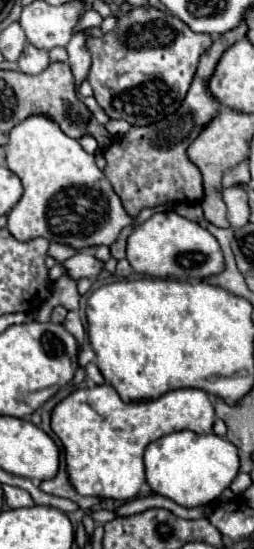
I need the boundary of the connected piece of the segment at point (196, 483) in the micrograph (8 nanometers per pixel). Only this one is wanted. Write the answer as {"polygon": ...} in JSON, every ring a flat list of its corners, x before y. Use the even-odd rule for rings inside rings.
{"polygon":[[178,431,158,441,152,441,144,453,146,481,156,495,168,497,182,507,208,505,224,489,230,487,238,473,238,451,236,447,214,433,198,435,192,431]]}

